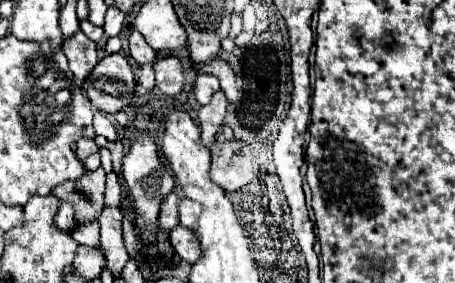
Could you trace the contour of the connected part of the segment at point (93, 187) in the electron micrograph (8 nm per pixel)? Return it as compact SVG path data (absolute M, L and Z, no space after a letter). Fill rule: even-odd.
M99 166L95 172L85 170L85 176L81 180L65 182L53 190L53 194L61 202L73 204L75 210L75 222L85 224L99 218L99 212L103 210L103 194L105 194L105 170Z

